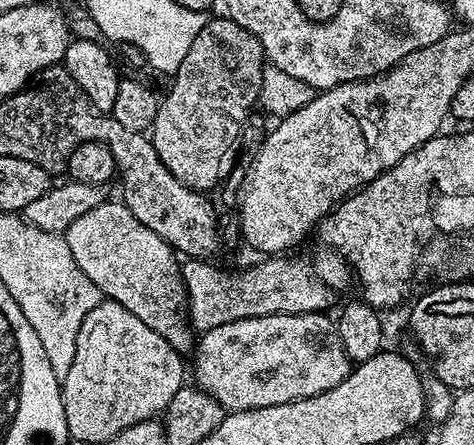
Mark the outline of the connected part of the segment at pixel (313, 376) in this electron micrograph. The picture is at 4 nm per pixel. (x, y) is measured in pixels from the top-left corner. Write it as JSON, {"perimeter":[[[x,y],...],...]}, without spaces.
{"perimeter":[[[326,312],[269,314],[220,324],[197,339],[193,358],[193,381],[198,389],[212,395],[228,412],[320,396],[320,392],[336,388],[352,369],[335,319]]]}

